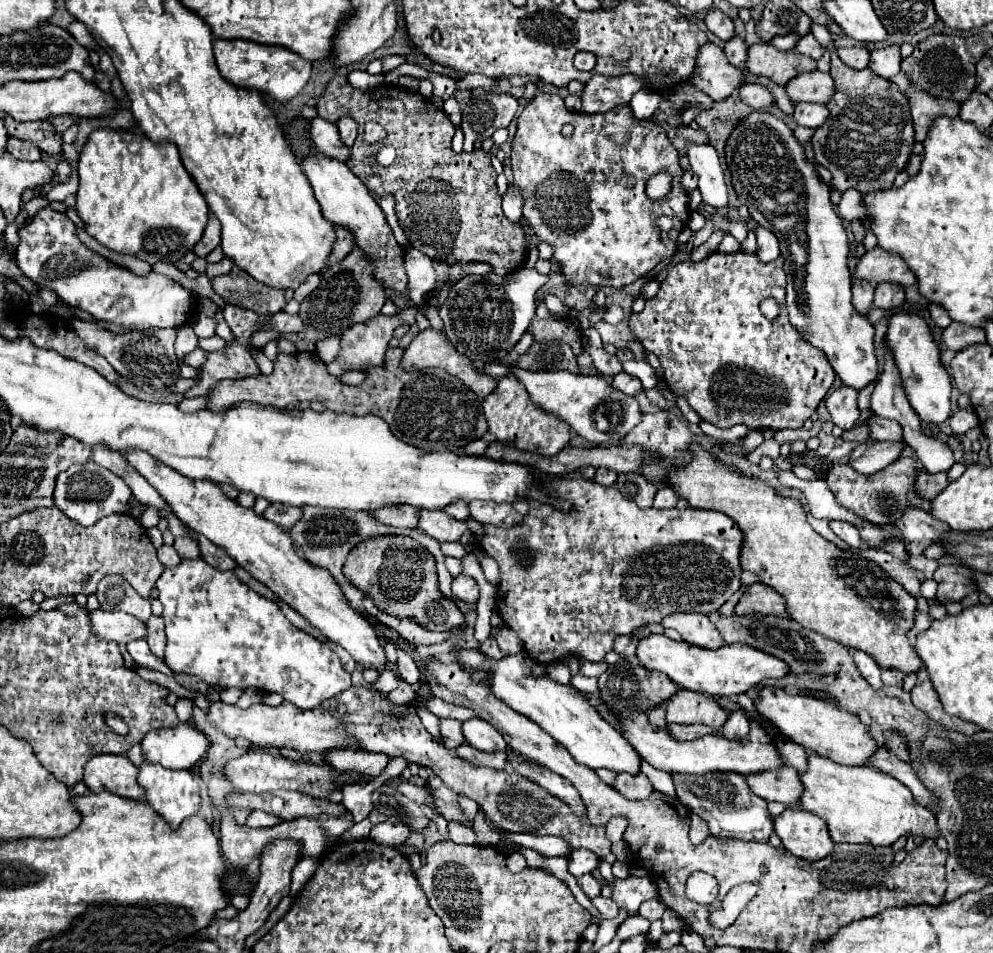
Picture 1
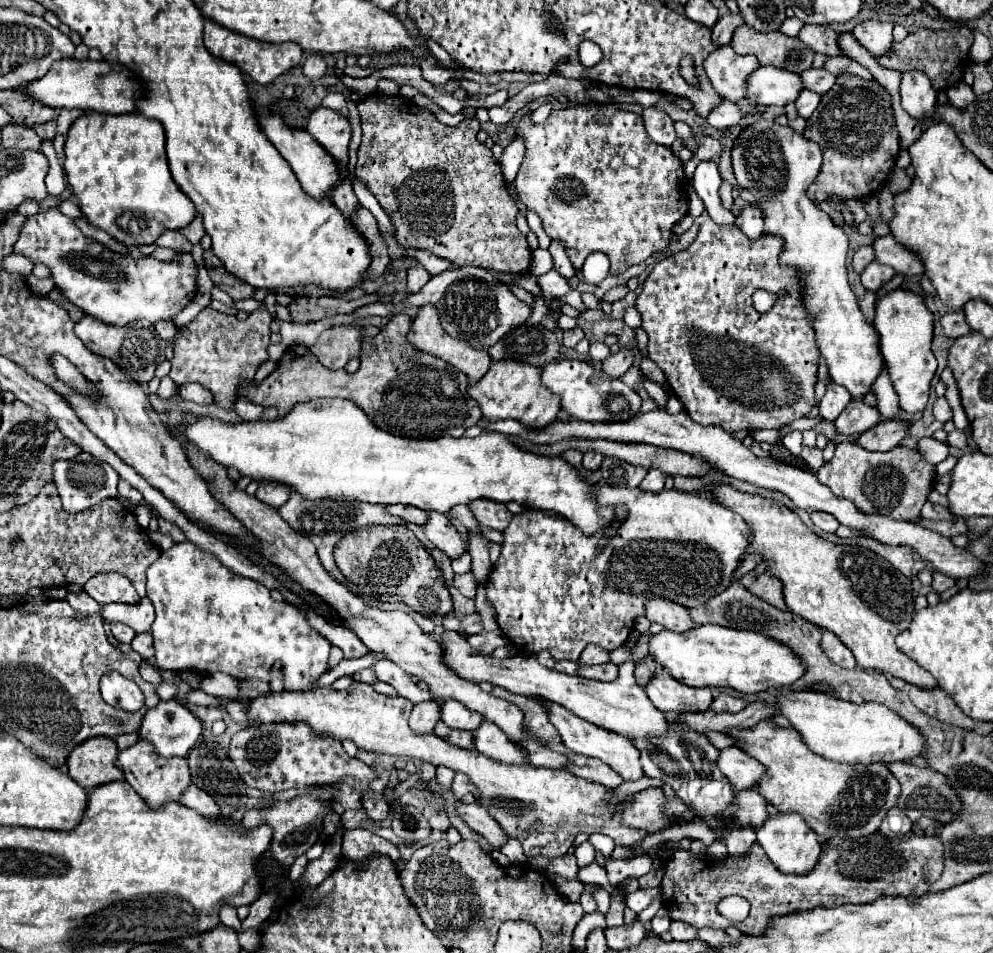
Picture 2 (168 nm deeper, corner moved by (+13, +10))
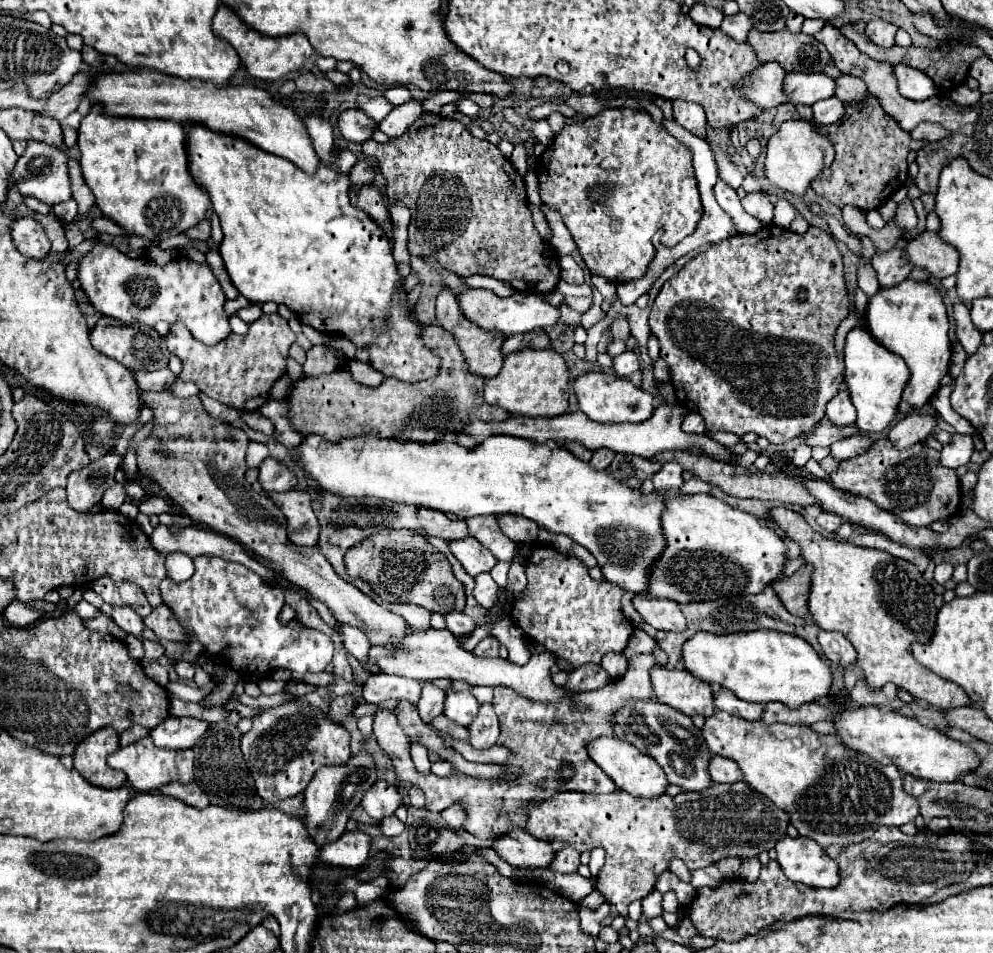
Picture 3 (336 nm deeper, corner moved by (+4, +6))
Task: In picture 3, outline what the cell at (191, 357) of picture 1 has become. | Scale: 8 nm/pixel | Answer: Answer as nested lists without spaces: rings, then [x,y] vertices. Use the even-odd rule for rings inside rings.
[[[163,368],[163,370],[155,370],[155,372],[141,372],[141,370],[135,370],[133,372],[135,376],[135,382],[141,390],[155,390],[155,392],[161,392],[161,390],[167,390],[171,388],[171,384],[175,382],[175,376],[169,368]]]

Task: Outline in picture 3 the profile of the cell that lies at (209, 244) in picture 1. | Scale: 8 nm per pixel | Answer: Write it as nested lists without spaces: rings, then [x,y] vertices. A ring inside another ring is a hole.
[[[205,218],[205,220],[201,220],[199,224],[195,224],[195,228],[187,228],[185,236],[191,238],[191,240],[209,240],[209,236],[211,236],[209,220]]]

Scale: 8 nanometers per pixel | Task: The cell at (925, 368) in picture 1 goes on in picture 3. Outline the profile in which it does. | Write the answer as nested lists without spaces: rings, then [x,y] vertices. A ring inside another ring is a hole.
[[[907,278],[893,288],[879,288],[879,292],[869,298],[865,316],[873,338],[889,352],[901,356],[911,370],[903,400],[923,408],[937,392],[941,378],[949,370],[951,358],[951,342],[947,336],[949,318],[939,290],[929,282],[915,282]]]

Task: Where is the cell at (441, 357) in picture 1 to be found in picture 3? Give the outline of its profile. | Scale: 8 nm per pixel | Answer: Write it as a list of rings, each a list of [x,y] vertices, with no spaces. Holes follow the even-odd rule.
[[[443,288],[439,292],[439,296],[437,296],[437,320],[447,332],[451,332],[455,336],[455,342],[459,344],[461,352],[465,354],[471,372],[477,372],[479,376],[485,376],[485,378],[493,378],[493,376],[499,374],[499,370],[503,366],[501,346],[503,346],[505,336],[495,336],[495,332],[483,332],[483,328],[475,328],[475,324],[471,324],[463,316],[463,312],[459,308],[459,302],[457,302],[457,292],[455,290]]]

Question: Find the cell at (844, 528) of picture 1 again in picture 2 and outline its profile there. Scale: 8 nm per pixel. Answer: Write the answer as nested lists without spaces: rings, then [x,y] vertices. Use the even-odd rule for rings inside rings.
[[[812,512],[810,514],[814,526],[818,526],[824,532],[836,532],[838,530],[838,520],[834,520],[834,516],[830,516],[828,512]]]

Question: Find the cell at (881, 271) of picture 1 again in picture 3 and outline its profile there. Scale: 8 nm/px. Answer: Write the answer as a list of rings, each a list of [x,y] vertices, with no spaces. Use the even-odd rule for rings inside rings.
[[[923,232],[907,244],[905,252],[913,266],[925,268],[937,278],[953,276],[959,270],[959,252],[955,252],[937,232]]]

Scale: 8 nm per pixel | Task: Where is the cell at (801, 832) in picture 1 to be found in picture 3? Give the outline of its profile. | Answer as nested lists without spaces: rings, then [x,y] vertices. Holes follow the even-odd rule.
[[[785,836],[775,846],[777,860],[791,882],[801,882],[811,888],[839,886],[839,866],[825,850],[809,838]]]

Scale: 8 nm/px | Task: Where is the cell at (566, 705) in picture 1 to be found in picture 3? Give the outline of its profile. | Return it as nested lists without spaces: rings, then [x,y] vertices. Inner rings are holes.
[[[597,738],[587,746],[587,752],[591,760],[615,782],[615,786],[619,790],[629,792],[631,796],[651,800],[651,798],[665,794],[665,788],[669,786],[663,768],[655,760],[651,760],[651,756],[639,752],[633,744],[627,744],[617,738]]]

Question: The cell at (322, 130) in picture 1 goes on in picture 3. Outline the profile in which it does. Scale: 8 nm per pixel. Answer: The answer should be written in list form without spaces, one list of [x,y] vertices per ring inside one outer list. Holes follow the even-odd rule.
[[[353,108],[345,110],[339,116],[339,130],[345,140],[361,144],[373,136],[373,130],[377,130],[377,122],[371,116],[367,116],[363,110]]]

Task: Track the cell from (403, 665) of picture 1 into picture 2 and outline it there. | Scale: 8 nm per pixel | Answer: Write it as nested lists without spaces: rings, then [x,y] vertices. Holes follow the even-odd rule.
[[[380,658],[376,664],[374,664],[374,672],[376,676],[386,682],[386,684],[392,684],[400,696],[408,698],[410,702],[418,704],[418,702],[424,702],[424,700],[432,700],[432,694],[428,690],[420,690],[412,678],[402,670],[398,668],[398,664],[394,664],[392,660],[386,660],[386,658]]]

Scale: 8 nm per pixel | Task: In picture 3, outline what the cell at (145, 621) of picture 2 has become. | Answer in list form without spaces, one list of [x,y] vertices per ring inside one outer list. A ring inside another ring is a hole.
[[[165,604],[153,608],[153,612],[143,618],[143,622],[157,636],[157,640],[183,642],[187,638],[187,630],[179,624],[179,618]]]

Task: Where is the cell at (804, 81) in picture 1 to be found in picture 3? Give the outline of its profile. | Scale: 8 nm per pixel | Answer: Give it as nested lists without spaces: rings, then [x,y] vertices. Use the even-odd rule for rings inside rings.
[[[839,76],[837,78],[837,92],[835,96],[843,102],[849,102],[849,104],[857,104],[857,102],[863,102],[863,98],[869,96],[867,92],[867,86],[863,84],[863,80],[855,78],[855,76]]]

